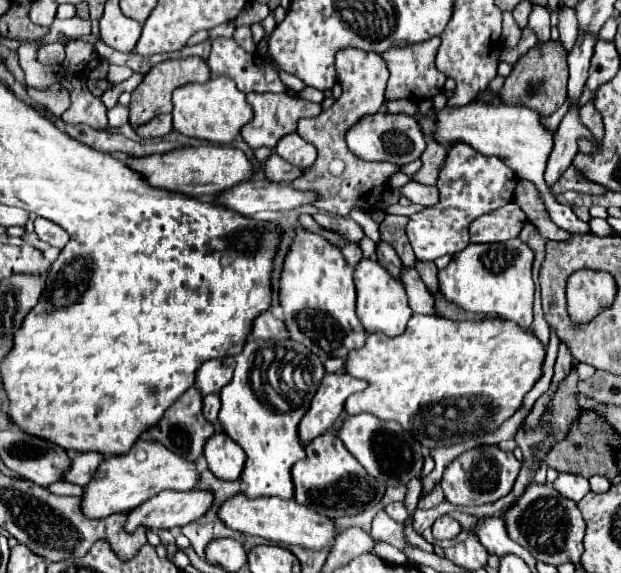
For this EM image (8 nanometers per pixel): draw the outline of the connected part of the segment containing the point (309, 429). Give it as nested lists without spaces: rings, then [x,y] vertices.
[[[346,372],[326,374],[312,398],[310,410],[304,414],[300,422],[300,440],[308,444],[316,436],[324,434],[328,428],[332,428],[334,420],[340,418],[340,414],[344,412],[346,398],[354,392],[364,390],[366,386],[368,384],[364,380],[358,380]]]

